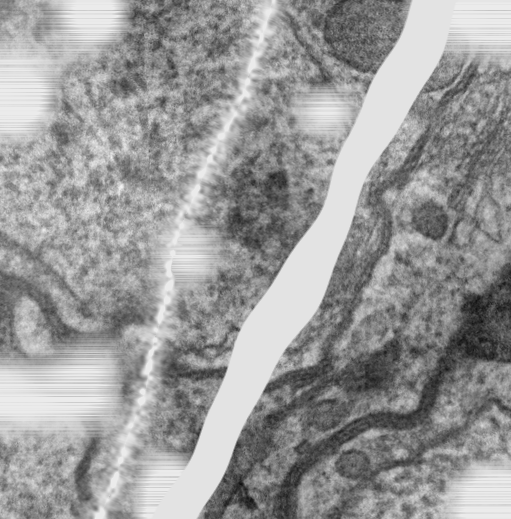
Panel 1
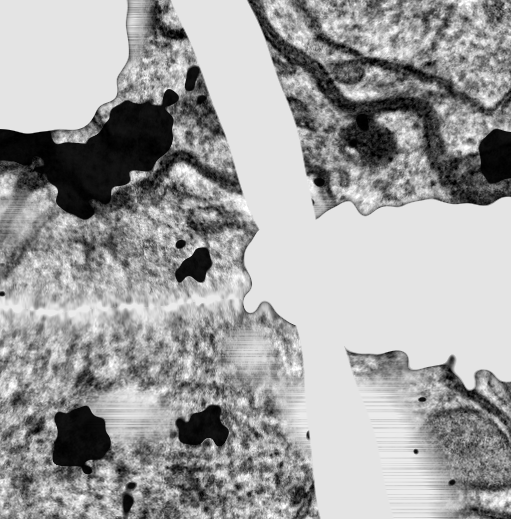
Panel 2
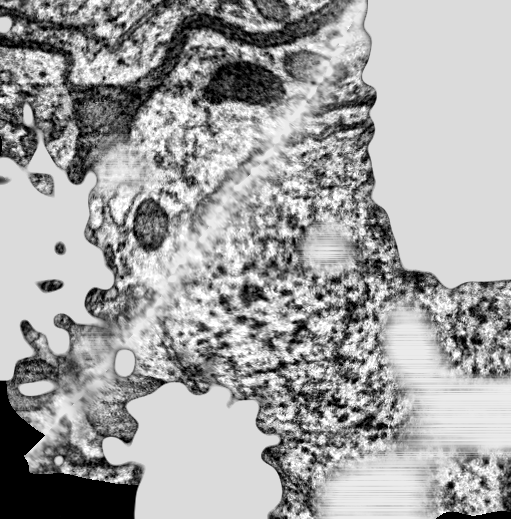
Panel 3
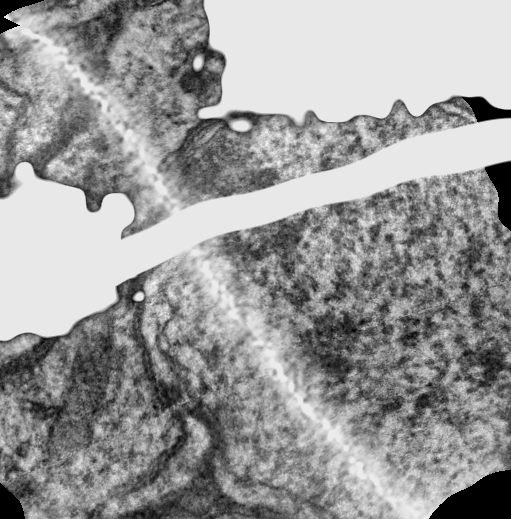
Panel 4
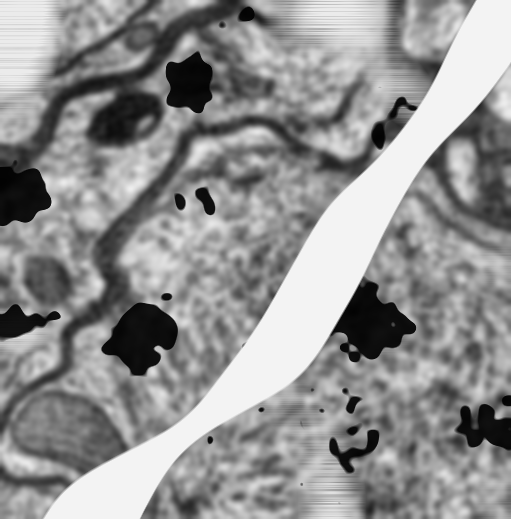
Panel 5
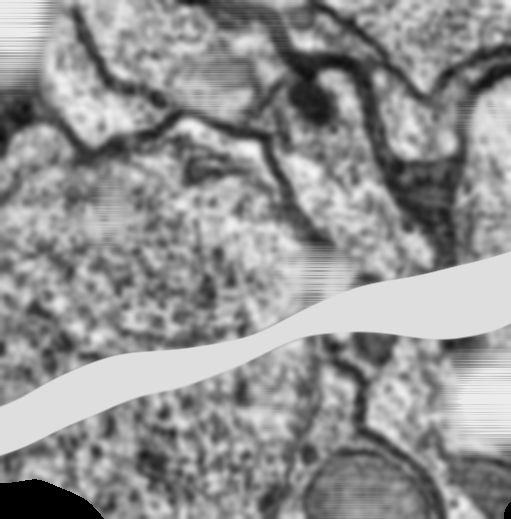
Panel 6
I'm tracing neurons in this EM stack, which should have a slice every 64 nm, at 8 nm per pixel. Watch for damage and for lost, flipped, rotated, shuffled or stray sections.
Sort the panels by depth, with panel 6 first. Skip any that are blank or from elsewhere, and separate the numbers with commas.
6, 2, 5, 3, 1, 4

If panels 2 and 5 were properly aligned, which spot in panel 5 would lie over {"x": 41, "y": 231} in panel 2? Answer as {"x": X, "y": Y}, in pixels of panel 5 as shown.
{"x": 433, "y": 213}

